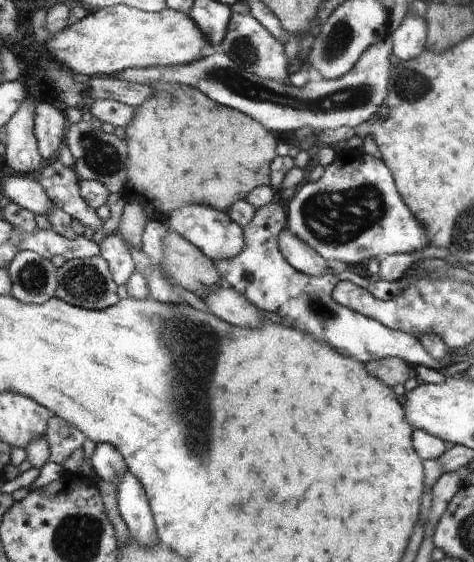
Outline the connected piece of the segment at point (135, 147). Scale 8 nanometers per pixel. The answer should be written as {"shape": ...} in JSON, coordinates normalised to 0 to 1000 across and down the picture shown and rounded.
{"shape":[[[331,146],[316,151],[327,158],[327,167],[304,180],[302,185],[283,190],[287,203],[281,208],[278,219],[262,228],[268,254],[268,329],[274,329],[304,343],[308,351],[316,351],[321,358],[333,361],[333,379],[346,379],[346,383],[359,383],[359,375],[367,372],[382,372],[388,367],[426,363],[456,370],[458,374],[481,377],[489,365],[506,356],[517,356],[521,347],[530,343],[538,333],[544,331],[570,331],[572,324],[572,290],[582,283],[582,244],[574,237],[565,237],[565,230],[559,228],[549,217],[532,212],[525,205],[498,194],[498,190],[481,189],[473,185],[456,183],[454,178],[445,178],[428,164],[416,158],[378,153],[376,149],[359,149],[354,146]]]}

